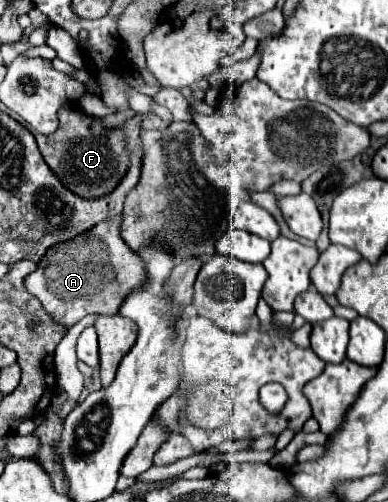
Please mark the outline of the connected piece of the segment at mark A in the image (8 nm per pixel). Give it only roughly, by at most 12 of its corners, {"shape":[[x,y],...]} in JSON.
{"shape":[[121,217],[51,247],[27,291],[71,327],[143,285]]}

